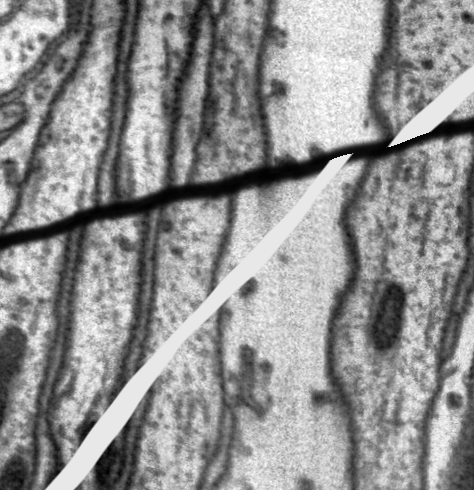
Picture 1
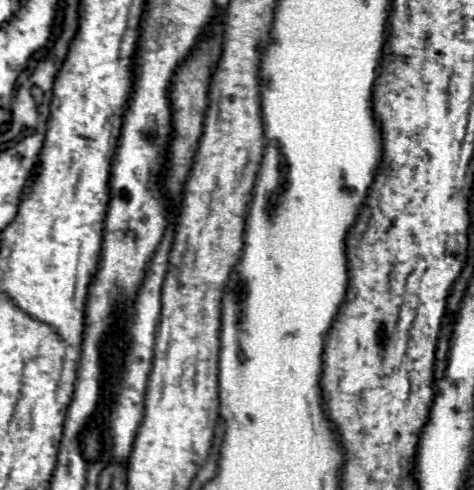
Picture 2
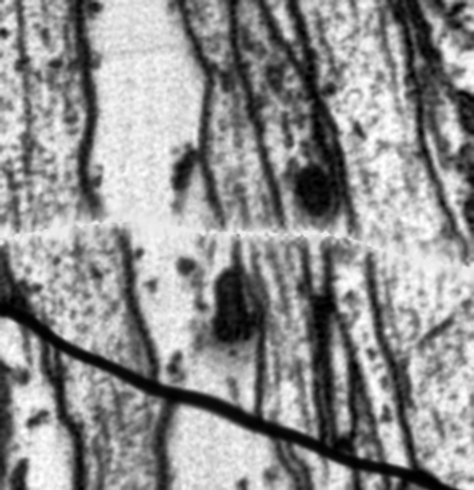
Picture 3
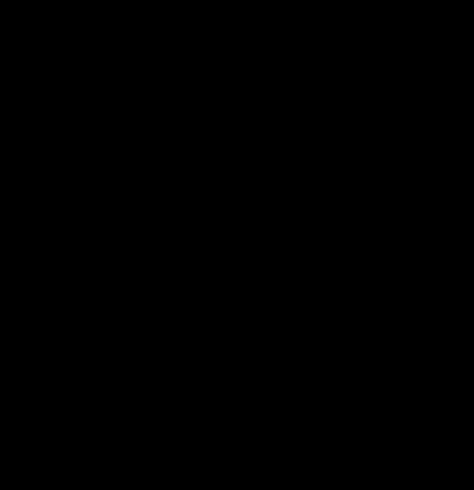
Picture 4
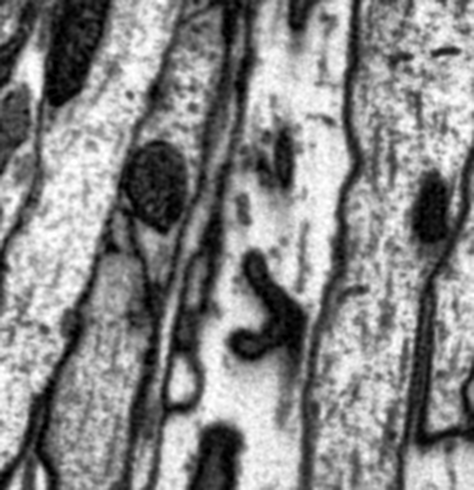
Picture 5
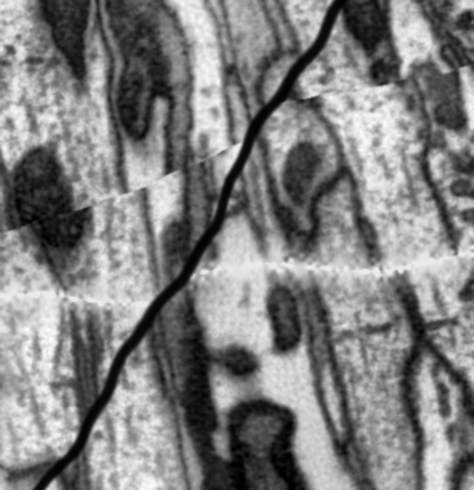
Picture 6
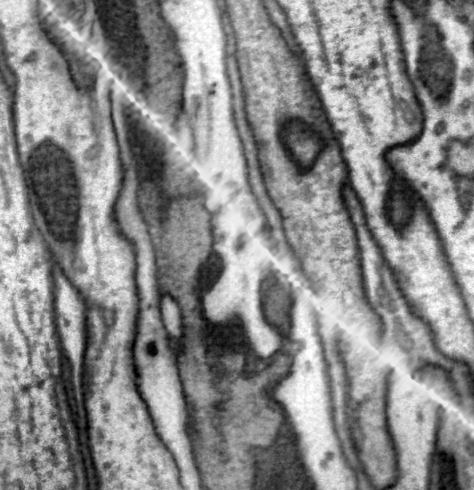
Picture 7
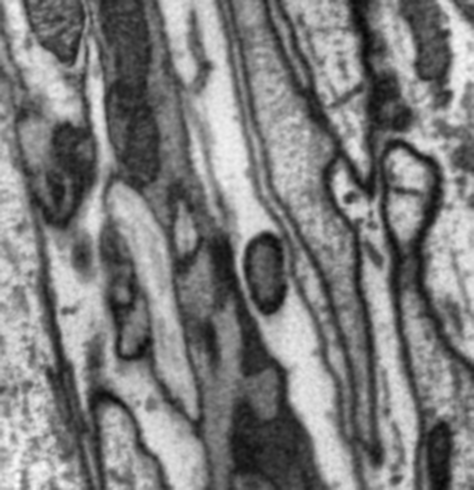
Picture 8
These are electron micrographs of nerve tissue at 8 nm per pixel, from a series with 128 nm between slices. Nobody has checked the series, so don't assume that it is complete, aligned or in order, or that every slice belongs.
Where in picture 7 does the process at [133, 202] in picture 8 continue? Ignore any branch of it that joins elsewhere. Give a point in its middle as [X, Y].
[171, 316]

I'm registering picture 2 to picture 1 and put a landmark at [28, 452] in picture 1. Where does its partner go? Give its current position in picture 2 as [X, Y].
[39, 476]

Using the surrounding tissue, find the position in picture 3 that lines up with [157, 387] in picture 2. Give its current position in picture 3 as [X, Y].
[317, 400]

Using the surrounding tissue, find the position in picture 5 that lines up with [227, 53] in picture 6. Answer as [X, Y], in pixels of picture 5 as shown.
[242, 43]

